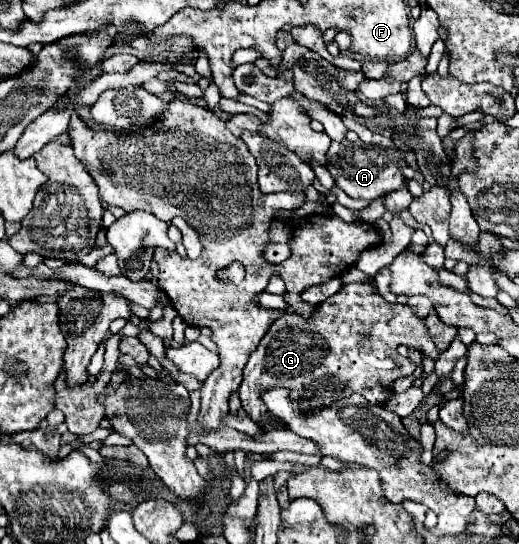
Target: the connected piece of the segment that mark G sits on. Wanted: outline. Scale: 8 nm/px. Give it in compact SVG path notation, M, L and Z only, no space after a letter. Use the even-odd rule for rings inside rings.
M346 284L338 294L320 304L306 324L298 314L282 314L272 324L244 368L244 380L240 384L242 408L264 430L272 422L284 424L262 404L260 394L270 388L288 388L290 402L298 412L316 412L334 406L352 394L362 394L374 406L386 406L394 392L394 380L408 377L416 369L396 348L402 342L426 340L432 338L424 320L418 320L408 306L384 302L372 284ZM308 332L320 336L306 336Z

